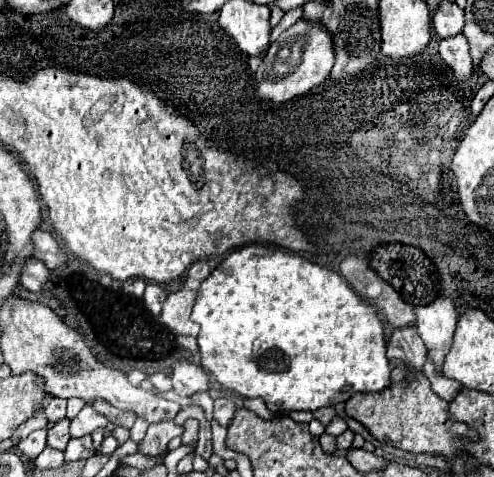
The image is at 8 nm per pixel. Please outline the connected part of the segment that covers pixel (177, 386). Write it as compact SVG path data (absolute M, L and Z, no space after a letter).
M179 360L173 366L173 390L179 396L191 396L195 392L209 390L209 376L201 366Z

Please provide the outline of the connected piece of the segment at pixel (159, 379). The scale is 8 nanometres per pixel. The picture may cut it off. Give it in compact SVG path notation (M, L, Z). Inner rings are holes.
M165 372L151 374L149 380L151 380L151 384L153 384L157 390L171 390L171 376L165 374Z

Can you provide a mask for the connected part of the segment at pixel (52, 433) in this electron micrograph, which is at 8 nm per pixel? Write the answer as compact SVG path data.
M63 418L61 422L53 424L49 430L47 430L47 446L51 448L57 448L57 450L65 450L67 442L69 442L69 420Z

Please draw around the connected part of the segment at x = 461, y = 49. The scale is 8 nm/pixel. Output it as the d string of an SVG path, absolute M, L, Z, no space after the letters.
M457 34L453 38L441 40L439 54L445 60L445 64L451 68L451 72L453 72L457 82L465 82L471 76L473 64L471 64L467 40L463 38L463 34Z

